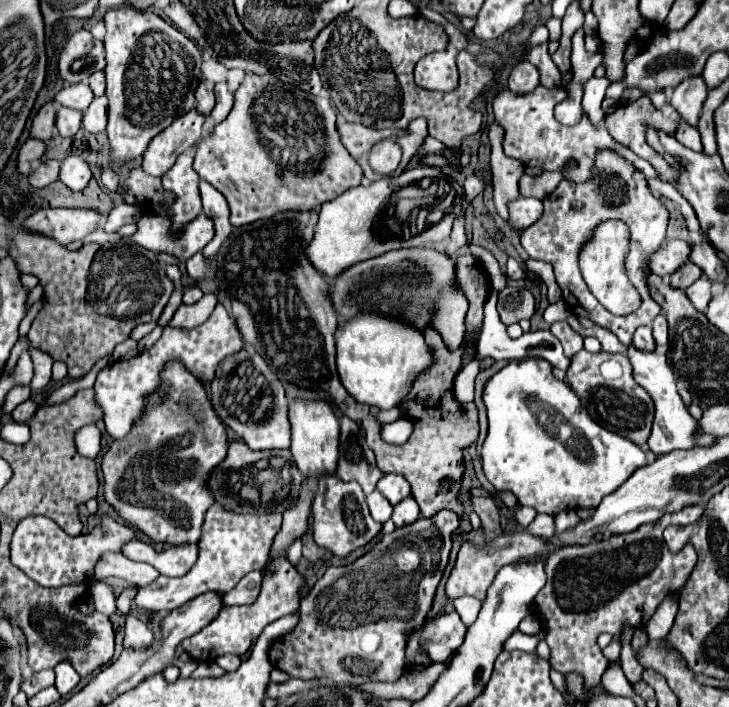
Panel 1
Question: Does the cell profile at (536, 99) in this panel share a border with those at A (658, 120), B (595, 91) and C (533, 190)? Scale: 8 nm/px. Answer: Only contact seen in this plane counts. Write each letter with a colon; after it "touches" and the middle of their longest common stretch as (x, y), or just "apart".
A: touches (631, 148)
B: touches (590, 119)
C: touches (555, 171)

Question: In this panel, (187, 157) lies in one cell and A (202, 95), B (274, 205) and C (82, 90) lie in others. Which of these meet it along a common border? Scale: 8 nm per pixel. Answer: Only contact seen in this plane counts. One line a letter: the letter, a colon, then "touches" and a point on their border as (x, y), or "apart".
A: apart
B: touches (193, 161)
C: apart

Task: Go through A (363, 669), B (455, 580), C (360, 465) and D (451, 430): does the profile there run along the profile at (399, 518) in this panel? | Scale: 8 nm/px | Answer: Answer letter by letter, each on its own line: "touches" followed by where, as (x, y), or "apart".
A: touches (406, 525)
B: apart
C: apart
D: touches (417, 504)

